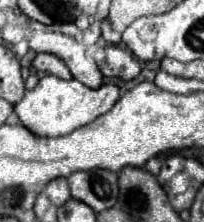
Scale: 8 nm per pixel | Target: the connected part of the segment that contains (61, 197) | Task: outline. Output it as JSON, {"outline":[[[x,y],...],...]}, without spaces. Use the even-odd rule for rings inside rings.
{"outline":[[[54,178],[54,180],[44,188],[44,194],[46,194],[46,196],[52,200],[52,204],[56,204],[56,206],[62,206],[62,204],[66,204],[66,202],[72,198],[66,178]]]}

